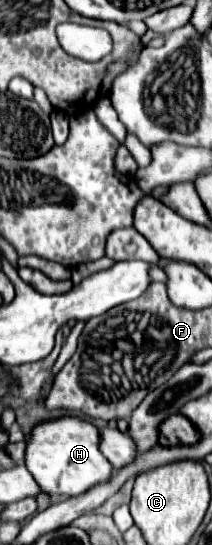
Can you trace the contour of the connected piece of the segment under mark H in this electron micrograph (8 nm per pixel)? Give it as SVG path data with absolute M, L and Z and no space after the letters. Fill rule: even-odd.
M70 416L38 424L32 430L32 438L26 446L26 468L52 498L80 496L92 486L108 482L116 472L116 468L100 452L100 430L86 420Z

